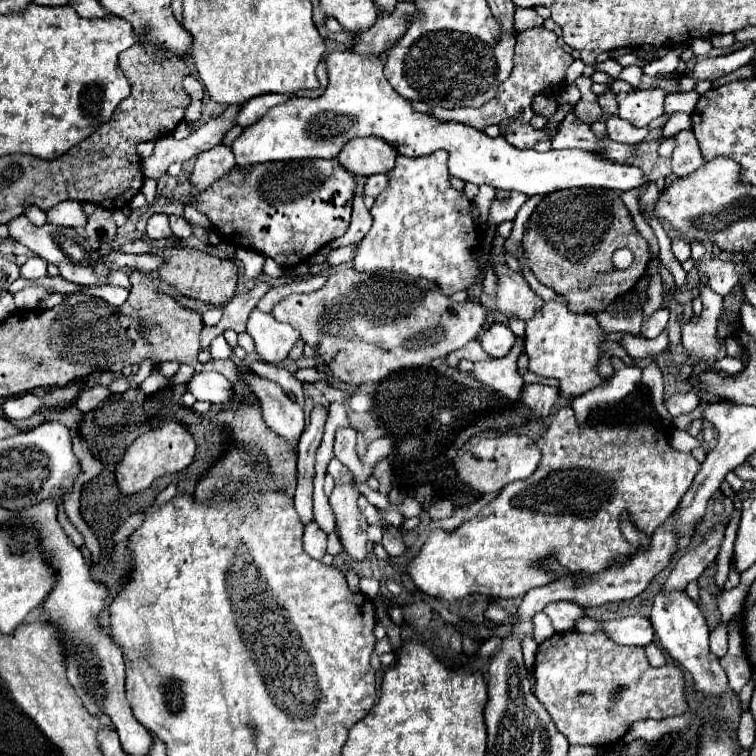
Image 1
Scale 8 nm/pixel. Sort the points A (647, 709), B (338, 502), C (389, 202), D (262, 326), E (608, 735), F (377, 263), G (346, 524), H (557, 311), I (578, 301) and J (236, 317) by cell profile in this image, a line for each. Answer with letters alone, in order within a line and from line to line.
A E
B G
C F
D
H
I
J

